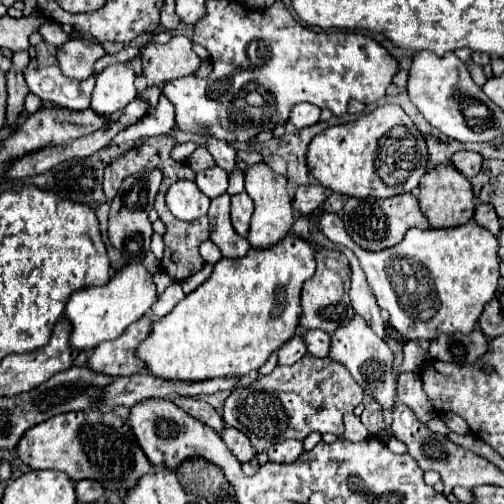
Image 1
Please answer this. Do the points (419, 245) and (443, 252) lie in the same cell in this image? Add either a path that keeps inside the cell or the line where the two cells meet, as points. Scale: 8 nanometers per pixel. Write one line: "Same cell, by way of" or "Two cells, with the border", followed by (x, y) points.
Same cell, by way of (431, 247)

